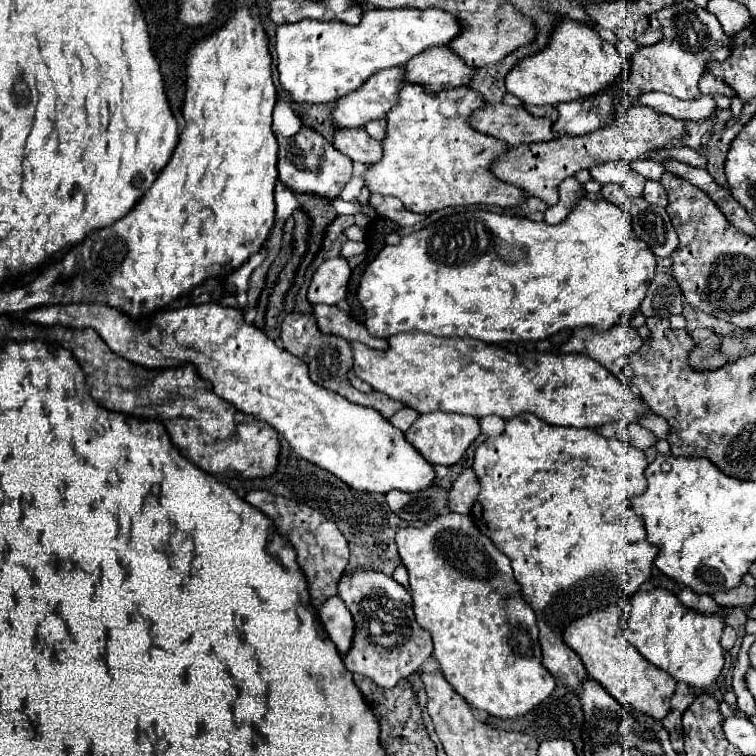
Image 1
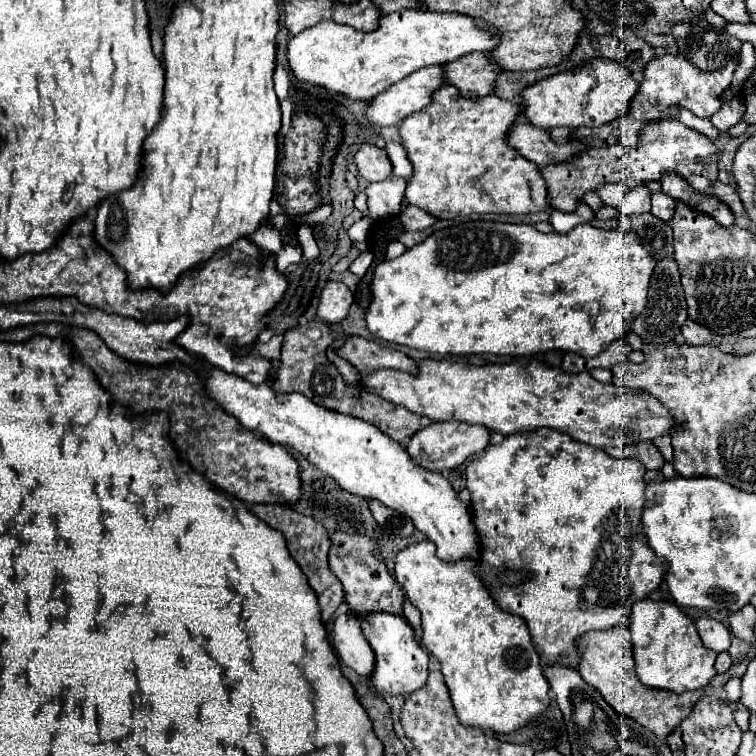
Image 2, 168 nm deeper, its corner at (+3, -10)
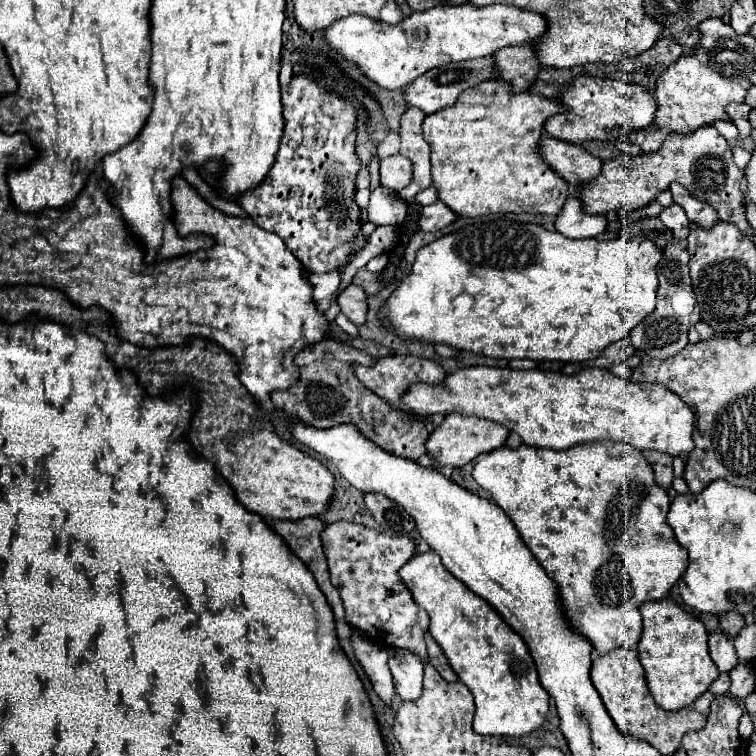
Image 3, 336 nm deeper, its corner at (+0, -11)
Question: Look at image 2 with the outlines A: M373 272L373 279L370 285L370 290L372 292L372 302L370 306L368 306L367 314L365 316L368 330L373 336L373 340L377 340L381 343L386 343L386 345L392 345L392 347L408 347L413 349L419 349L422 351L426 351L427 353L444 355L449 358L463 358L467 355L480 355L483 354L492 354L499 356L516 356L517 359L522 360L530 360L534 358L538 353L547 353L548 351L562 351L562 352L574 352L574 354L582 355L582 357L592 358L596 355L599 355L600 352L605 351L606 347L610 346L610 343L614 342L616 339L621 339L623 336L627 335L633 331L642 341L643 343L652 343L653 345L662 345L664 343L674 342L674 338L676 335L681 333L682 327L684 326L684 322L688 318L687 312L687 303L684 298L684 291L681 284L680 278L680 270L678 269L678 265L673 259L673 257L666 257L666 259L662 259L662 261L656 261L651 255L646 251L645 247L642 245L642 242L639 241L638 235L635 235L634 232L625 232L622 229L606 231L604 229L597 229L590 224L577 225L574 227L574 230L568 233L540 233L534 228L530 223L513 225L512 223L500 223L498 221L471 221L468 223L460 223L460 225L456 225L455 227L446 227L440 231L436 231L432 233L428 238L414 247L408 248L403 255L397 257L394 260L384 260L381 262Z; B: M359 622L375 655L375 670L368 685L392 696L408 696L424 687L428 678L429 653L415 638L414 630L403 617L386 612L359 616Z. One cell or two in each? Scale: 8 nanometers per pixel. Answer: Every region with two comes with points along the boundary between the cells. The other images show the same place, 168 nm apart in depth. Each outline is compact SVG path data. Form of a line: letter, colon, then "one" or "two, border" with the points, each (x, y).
A: two, border (656, 261), (648, 281), (647, 302), (631, 323), (631, 330)
B: one

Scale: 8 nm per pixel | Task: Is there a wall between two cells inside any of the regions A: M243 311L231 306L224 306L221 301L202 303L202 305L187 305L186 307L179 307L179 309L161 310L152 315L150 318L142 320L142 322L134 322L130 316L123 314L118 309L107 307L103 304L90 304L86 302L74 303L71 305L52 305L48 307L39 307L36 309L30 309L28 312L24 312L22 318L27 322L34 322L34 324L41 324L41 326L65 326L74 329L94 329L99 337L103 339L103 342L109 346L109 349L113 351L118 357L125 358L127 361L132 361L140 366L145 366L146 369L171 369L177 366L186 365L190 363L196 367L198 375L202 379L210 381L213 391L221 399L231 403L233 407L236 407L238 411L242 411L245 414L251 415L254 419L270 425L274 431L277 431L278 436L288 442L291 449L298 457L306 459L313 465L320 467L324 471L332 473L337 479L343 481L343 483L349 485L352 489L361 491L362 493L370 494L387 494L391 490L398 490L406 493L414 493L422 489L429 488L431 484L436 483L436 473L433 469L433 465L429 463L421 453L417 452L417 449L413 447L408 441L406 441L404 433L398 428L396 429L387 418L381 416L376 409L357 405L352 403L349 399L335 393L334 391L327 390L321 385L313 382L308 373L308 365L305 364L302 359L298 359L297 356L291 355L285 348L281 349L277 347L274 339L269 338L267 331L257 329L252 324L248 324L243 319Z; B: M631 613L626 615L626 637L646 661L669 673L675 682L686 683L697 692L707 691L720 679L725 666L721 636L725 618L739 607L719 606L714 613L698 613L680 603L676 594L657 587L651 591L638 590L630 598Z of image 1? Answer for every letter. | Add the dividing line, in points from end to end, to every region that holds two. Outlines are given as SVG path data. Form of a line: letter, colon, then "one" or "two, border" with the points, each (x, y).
A: one
B: one

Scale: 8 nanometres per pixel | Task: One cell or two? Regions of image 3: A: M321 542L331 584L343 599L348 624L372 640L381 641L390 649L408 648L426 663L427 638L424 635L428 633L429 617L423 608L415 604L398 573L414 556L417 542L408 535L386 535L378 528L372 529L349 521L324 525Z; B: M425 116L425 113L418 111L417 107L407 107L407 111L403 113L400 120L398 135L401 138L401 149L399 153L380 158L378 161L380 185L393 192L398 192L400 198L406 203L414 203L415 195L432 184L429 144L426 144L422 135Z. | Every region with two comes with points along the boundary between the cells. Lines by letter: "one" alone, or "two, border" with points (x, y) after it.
A: one
B: two, border (398, 153), (404, 155), (411, 165), (409, 181), (398, 193)

